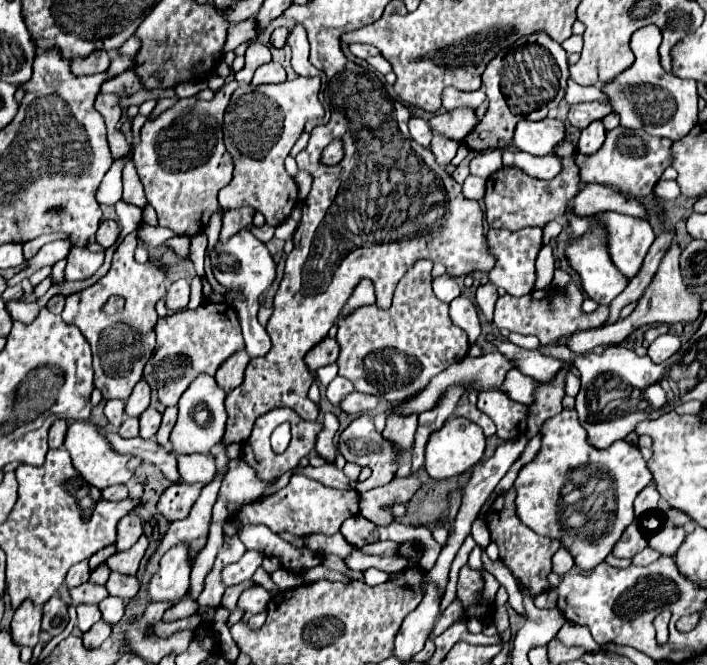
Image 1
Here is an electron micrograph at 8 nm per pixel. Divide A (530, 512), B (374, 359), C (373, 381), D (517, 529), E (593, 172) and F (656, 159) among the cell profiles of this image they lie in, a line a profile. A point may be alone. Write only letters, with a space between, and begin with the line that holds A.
A
B C
D
E F

